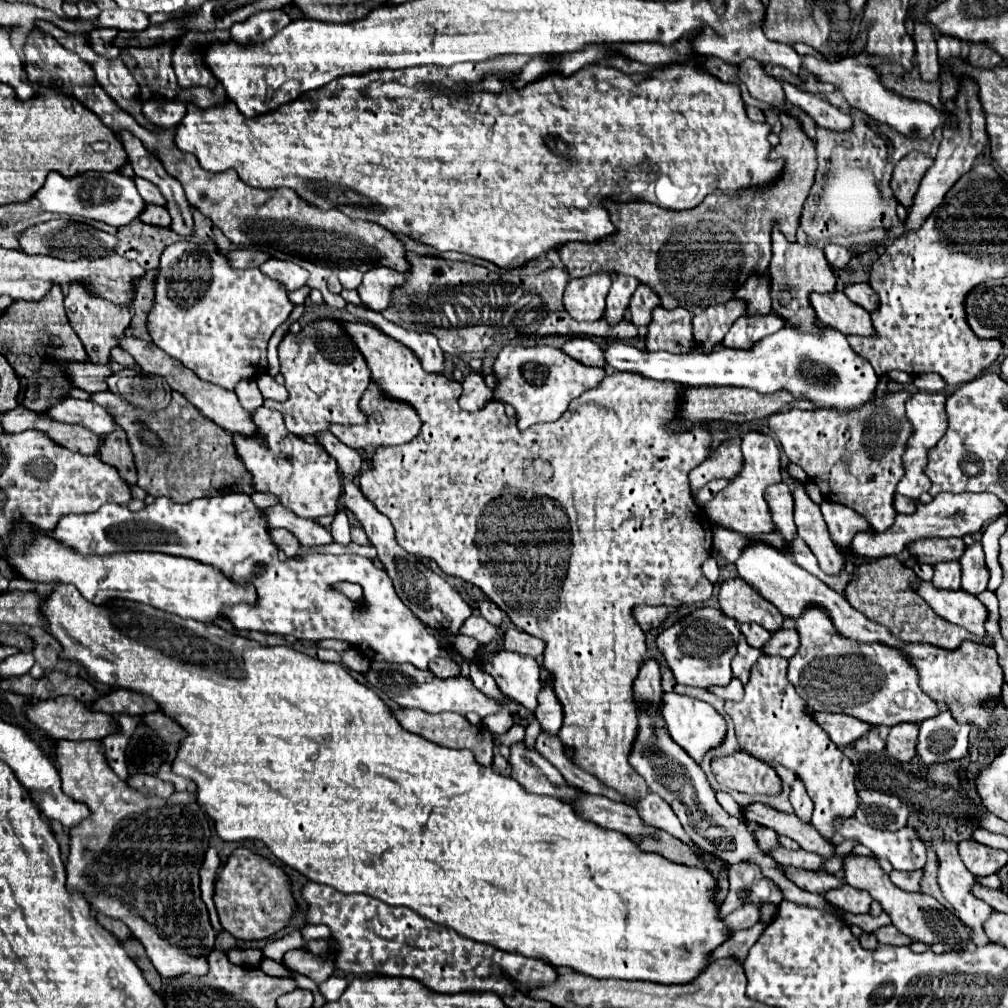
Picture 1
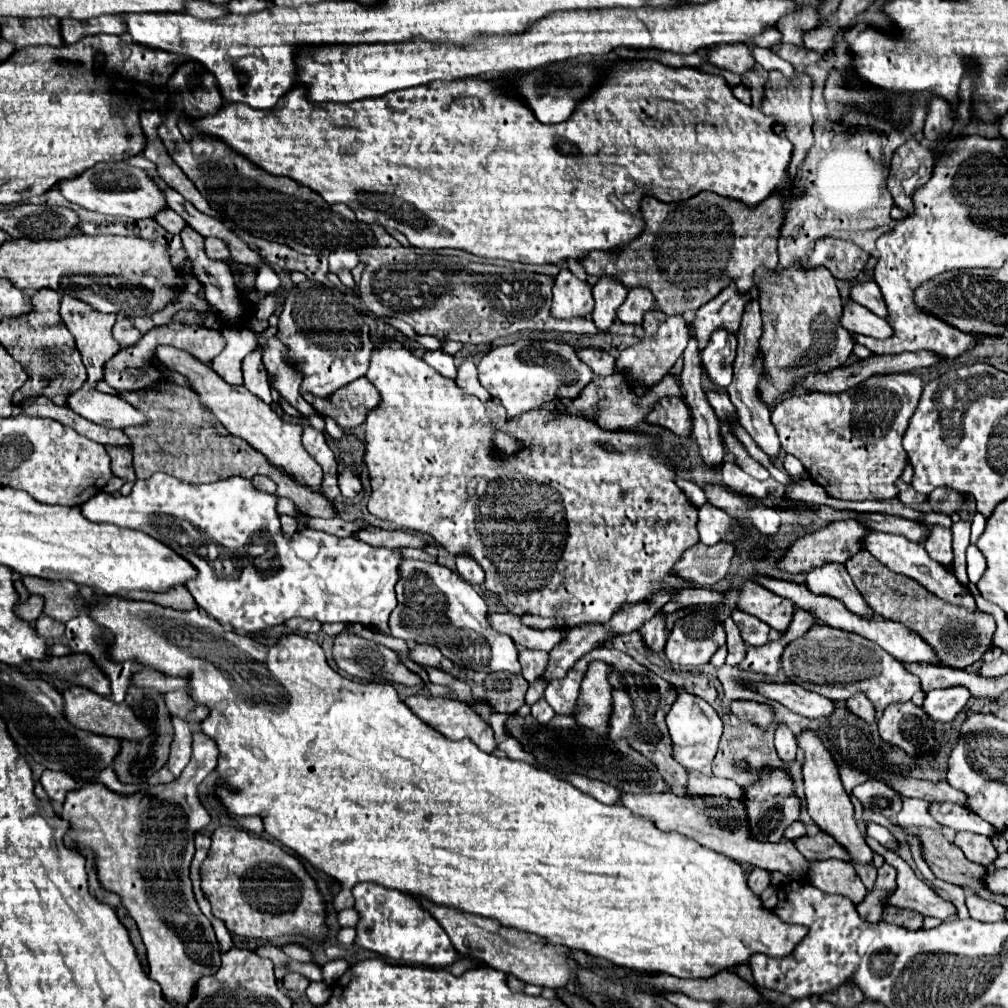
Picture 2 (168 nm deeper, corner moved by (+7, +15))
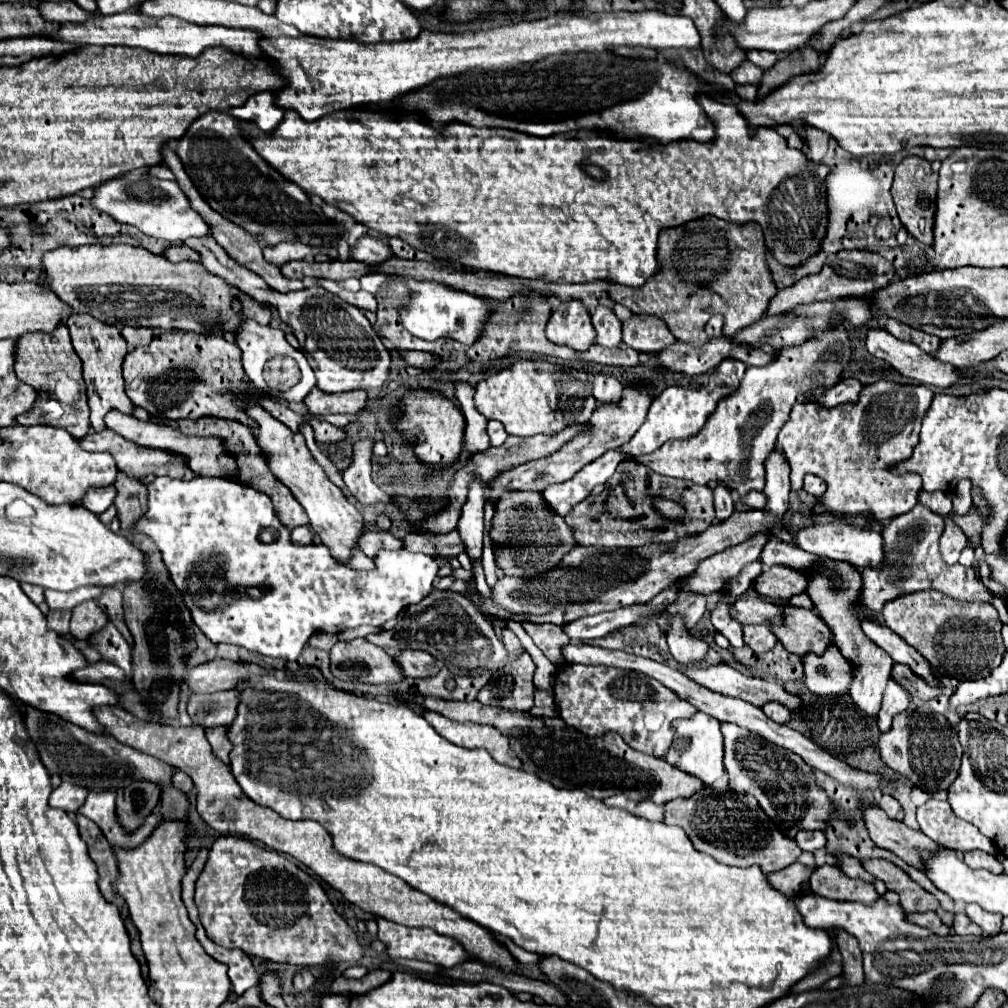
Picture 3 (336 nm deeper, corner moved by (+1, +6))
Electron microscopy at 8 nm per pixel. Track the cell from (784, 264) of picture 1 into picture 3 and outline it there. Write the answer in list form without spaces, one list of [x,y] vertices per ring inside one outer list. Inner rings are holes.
[[[837,329],[837,333],[823,333],[823,337],[813,337],[799,347],[781,349],[775,363],[767,367],[747,367],[741,385],[719,401],[717,409],[697,435],[667,441],[667,445],[659,447],[655,453],[637,457],[637,461],[659,475],[689,479],[697,485],[723,483],[741,497],[749,491],[763,491],[763,463],[775,449],[777,435],[787,423],[791,407],[803,401],[803,393],[807,393],[807,389],[815,389],[815,385],[835,385],[835,381],[841,379],[849,357],[851,341],[845,329]]]

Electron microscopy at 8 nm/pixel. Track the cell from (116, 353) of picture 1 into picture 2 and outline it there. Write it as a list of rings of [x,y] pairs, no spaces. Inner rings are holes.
[[[119,318],[117,324],[113,326],[113,338],[121,344],[121,348],[125,348],[125,346],[137,344],[141,338],[141,332],[131,324],[131,320]]]

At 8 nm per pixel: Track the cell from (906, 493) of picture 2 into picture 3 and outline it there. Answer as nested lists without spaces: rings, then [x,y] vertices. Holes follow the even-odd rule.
[[[921,491],[919,503],[927,505],[931,511],[935,511],[935,513],[939,513],[939,515],[951,515],[951,513],[953,513],[951,495],[945,493],[945,491],[935,491],[935,493],[925,493],[925,491]]]

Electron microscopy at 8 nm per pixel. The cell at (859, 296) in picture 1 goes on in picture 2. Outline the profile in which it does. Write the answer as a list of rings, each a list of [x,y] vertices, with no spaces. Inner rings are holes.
[[[863,280],[851,286],[851,298],[855,302],[859,302],[861,306],[869,308],[873,314],[885,318],[887,316],[887,308],[883,302],[883,296],[879,292],[879,286],[873,280]]]

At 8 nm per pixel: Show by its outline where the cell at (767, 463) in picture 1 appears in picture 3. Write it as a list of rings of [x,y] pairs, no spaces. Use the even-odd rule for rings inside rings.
[[[773,537],[765,545],[765,549],[761,553],[761,563],[765,567],[785,565],[785,567],[791,567],[791,569],[795,569],[795,571],[799,571],[807,577],[805,593],[811,597],[815,613],[831,629],[831,633],[835,635],[835,645],[839,647],[845,661],[849,661],[851,667],[853,667],[853,681],[851,681],[851,689],[849,689],[849,695],[851,695],[853,703],[859,709],[863,709],[867,715],[877,715],[877,711],[881,707],[883,689],[885,689],[885,685],[889,681],[889,675],[891,675],[893,661],[861,629],[863,621],[869,619],[869,621],[879,623],[881,617],[867,613],[863,609],[863,605],[859,603],[863,581],[861,581],[861,573],[857,571],[857,567],[851,565],[849,561],[817,557],[817,555],[807,553],[807,551],[803,551],[803,549],[791,545],[791,543],[781,543],[777,537]],[[817,565],[821,565],[821,569],[817,569]]]

